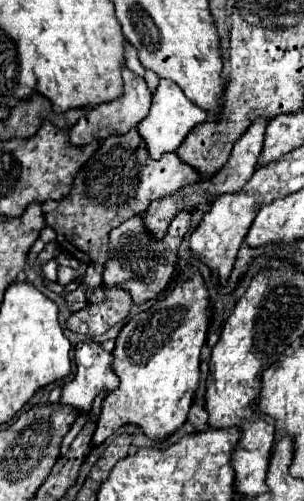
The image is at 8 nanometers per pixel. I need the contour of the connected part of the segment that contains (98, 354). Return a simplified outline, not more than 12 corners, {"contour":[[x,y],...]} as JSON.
{"contour":[[76,344],[76,376],[62,404],[90,410],[98,392],[116,390],[114,354]]}

